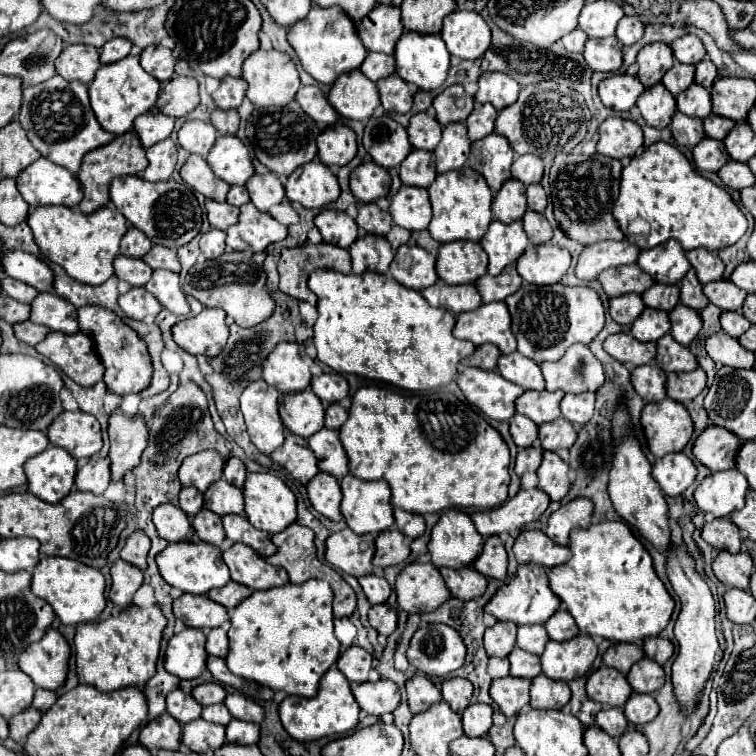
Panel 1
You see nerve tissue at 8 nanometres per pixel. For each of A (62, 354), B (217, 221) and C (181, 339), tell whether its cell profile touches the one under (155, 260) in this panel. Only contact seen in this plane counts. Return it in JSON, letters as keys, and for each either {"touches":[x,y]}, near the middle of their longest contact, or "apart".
{"A":"apart","B":"apart","C":"apart"}

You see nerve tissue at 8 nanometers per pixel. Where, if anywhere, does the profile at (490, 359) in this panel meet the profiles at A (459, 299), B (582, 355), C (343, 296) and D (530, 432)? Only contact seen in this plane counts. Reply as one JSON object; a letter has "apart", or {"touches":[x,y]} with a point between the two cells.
{"A":"apart","B":"apart","C":{"touches":[471,354]},"D":"apart"}

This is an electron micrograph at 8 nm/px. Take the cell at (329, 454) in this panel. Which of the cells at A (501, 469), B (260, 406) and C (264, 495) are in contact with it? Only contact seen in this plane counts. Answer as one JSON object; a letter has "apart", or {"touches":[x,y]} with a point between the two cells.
{"A":{"touches":[344,451]},"B":"apart","C":"apart"}

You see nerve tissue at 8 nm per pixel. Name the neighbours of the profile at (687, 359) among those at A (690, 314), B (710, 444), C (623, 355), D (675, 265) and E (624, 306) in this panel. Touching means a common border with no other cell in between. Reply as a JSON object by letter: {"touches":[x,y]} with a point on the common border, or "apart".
{"A":{"touches":[676,340]},"B":"apart","C":{"touches":[655,352]},"D":"apart","E":"apart"}

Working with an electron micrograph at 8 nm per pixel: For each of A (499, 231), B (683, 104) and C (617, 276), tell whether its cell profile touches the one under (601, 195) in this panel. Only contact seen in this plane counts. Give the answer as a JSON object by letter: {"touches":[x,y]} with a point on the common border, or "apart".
{"A":"apart","B":"apart","C":"apart"}

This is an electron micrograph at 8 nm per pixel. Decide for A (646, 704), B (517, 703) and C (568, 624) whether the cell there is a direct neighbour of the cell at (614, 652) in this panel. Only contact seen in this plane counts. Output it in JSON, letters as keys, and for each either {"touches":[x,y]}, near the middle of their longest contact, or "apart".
{"A":"apart","B":"apart","C":"apart"}

